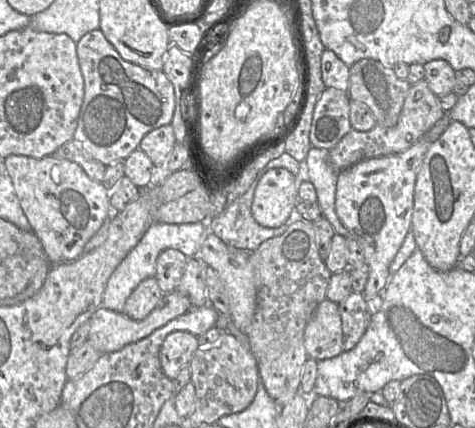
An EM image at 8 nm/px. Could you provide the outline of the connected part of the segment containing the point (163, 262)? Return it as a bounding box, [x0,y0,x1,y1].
[156,249,188,294]

